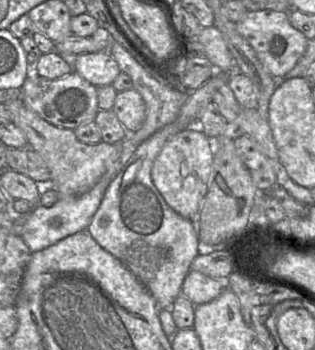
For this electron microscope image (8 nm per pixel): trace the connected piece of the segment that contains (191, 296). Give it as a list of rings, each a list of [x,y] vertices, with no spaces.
[[[190,270],[184,279],[181,295],[195,306],[205,304],[217,298],[227,288],[224,281]]]

